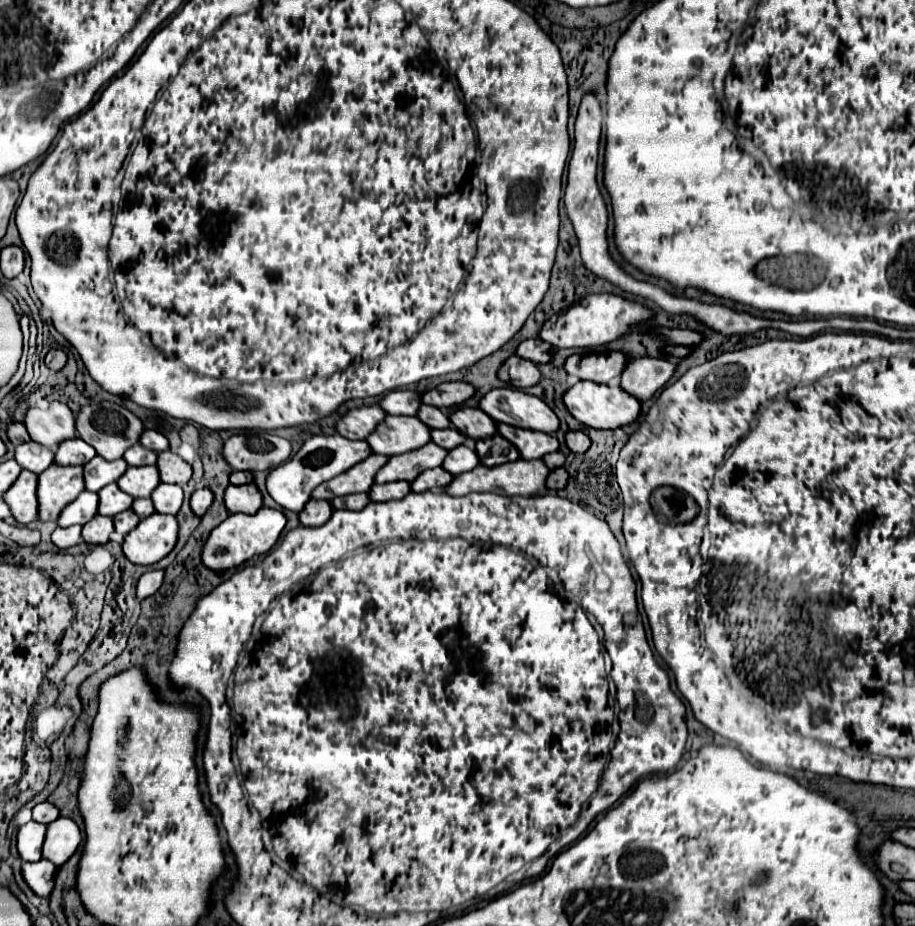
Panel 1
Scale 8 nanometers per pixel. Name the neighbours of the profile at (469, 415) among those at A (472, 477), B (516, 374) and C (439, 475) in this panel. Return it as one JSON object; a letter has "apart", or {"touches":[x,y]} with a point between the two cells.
{"A":"apart","B":"apart","C":"apart"}

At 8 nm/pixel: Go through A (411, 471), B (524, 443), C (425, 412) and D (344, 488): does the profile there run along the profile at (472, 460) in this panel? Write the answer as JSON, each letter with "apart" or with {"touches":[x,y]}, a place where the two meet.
{"A":{"touches":[445,458]},"B":"apart","C":"apart","D":"apart"}

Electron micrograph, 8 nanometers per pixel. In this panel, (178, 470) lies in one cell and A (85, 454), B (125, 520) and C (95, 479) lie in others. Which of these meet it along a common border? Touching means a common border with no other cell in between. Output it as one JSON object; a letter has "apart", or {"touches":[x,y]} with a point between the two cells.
{"A":"apart","B":"apart","C":"apart"}

